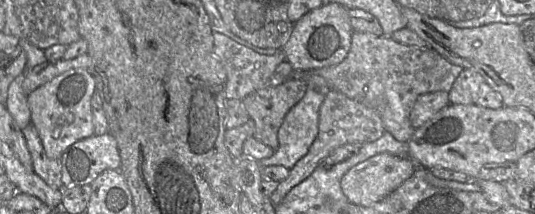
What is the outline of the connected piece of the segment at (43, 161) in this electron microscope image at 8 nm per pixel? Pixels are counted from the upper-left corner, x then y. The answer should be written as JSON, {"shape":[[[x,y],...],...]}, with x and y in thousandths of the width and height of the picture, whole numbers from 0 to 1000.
{"shape":[[[60,579],[41,612],[60,743],[64,808],[93,874],[116,879],[112,743],[93,743],[86,724],[71,617]]]}

